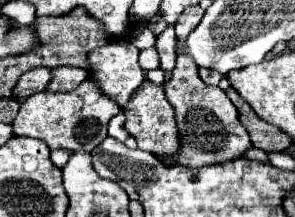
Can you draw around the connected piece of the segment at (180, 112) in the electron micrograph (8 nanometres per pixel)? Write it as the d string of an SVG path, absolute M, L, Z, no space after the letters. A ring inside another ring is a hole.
M177 55L177 67L169 81L165 81L165 93L175 109L175 119L181 135L181 151L175 157L161 159L165 165L183 165L191 169L199 169L205 165L217 165L225 161L233 161L243 155L251 147L249 133L241 125L237 117L235 105L229 101L223 89L205 85L199 77L199 67L191 59L191 55Z

